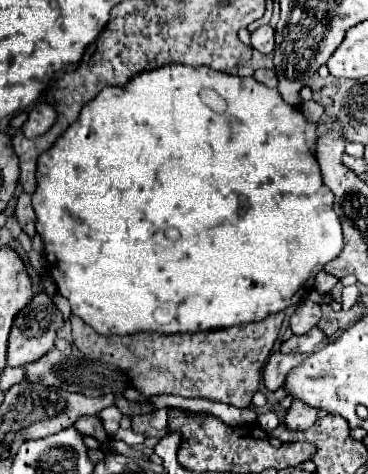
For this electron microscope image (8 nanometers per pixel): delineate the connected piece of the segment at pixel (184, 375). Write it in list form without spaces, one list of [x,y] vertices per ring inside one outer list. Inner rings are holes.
[[[274,313],[258,323],[248,325],[236,325],[228,329],[216,329],[216,331],[198,331],[198,333],[174,333],[174,335],[162,335],[162,333],[136,333],[130,337],[102,337],[100,333],[94,333],[90,325],[86,325],[80,317],[72,317],[72,339],[74,345],[88,357],[98,359],[108,365],[114,365],[122,371],[128,371],[130,379],[134,381],[136,389],[146,395],[180,395],[180,397],[200,397],[208,401],[228,403],[234,407],[248,407],[252,401],[252,395],[258,391],[260,383],[260,371],[270,355],[270,349],[274,341],[278,339],[280,325],[282,325],[284,313]]]

